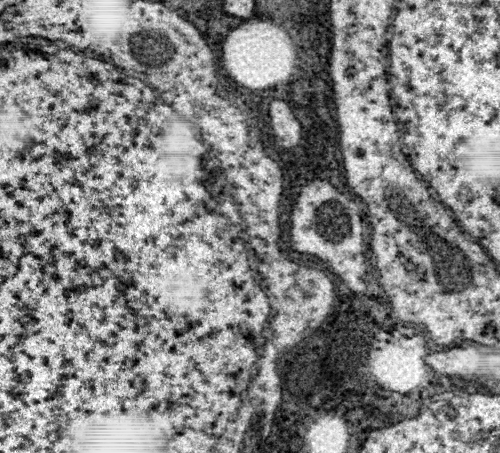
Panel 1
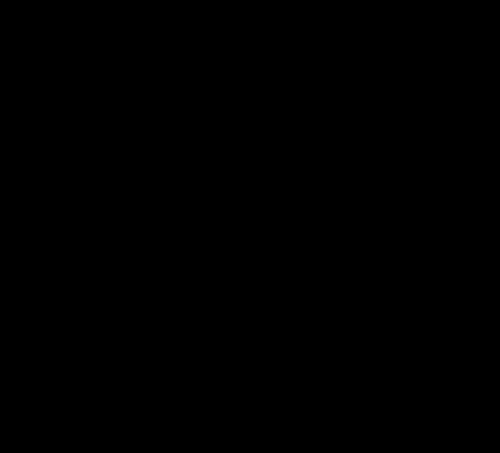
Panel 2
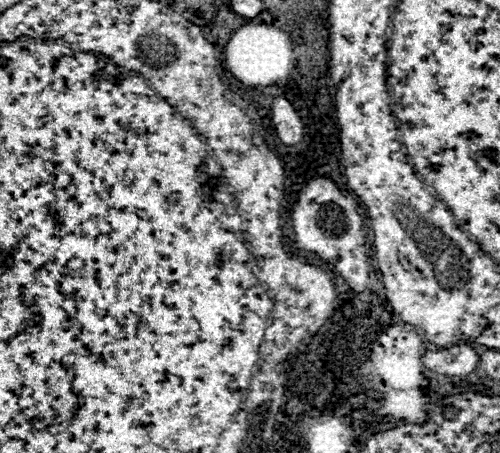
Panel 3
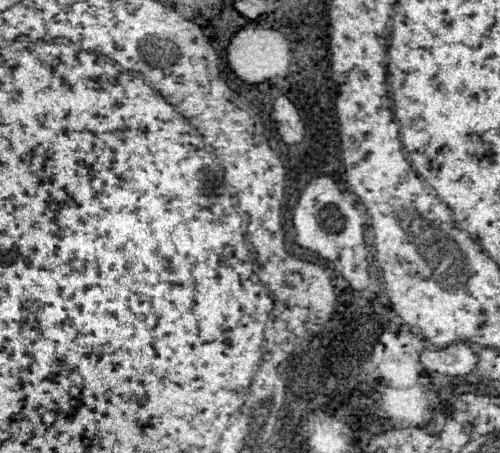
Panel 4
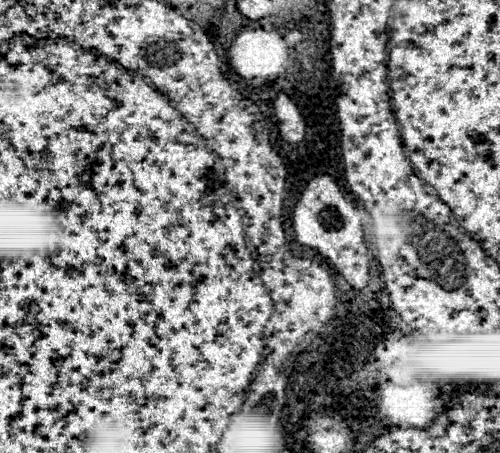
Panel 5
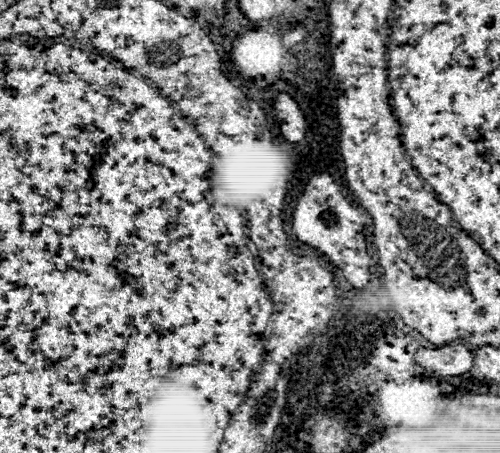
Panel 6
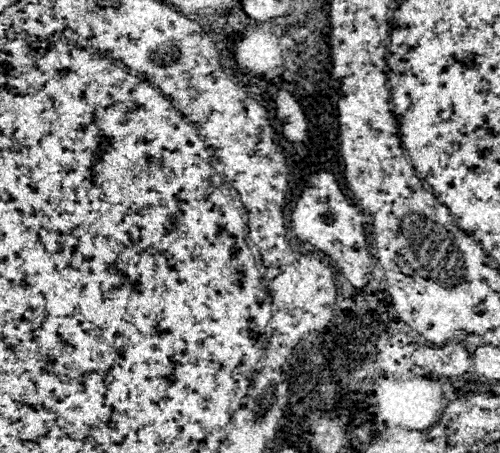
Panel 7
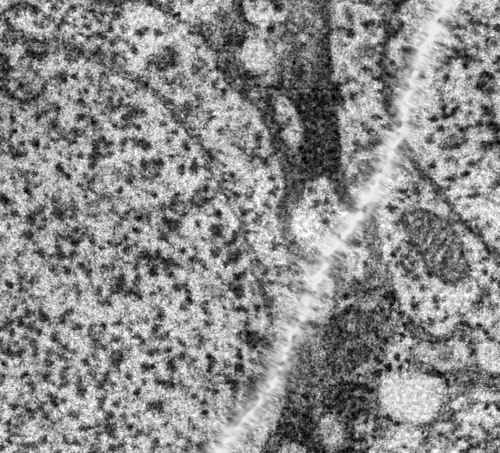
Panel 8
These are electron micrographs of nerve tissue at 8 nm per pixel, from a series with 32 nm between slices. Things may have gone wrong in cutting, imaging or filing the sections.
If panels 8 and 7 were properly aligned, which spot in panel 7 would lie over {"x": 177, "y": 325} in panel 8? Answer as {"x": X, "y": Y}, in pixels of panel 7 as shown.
{"x": 180, "y": 320}

